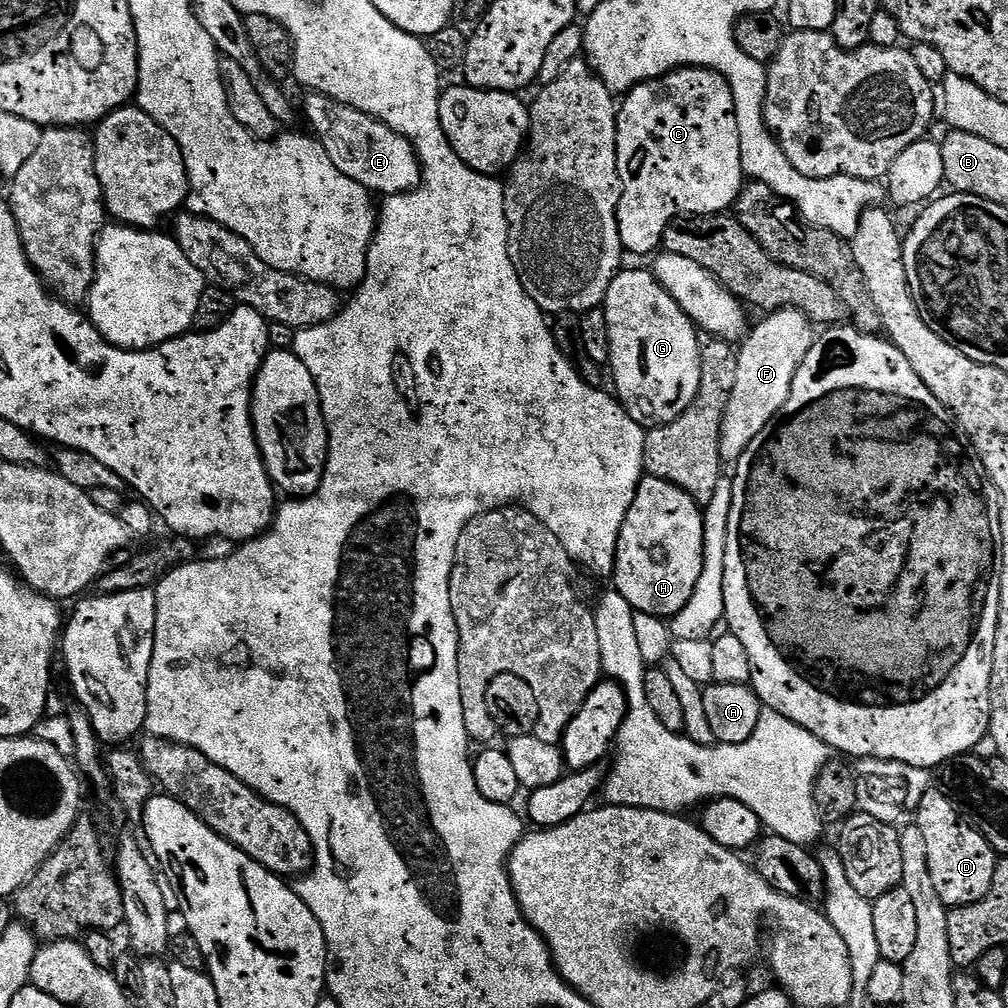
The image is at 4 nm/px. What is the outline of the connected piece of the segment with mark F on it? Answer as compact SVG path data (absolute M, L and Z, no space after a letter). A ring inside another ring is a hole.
M779 308L777 312L767 313L763 319L764 321L757 328L755 325L745 335L736 354L738 375L734 381L734 394L730 394L730 402L726 406L726 418L722 418L722 434L720 435L720 459L724 462L740 460L742 454L750 446L750 442L754 442L754 438L758 438L758 434L762 434L762 430L766 430L766 426L776 417L778 410L782 410L790 394L794 374L806 358L808 351L812 349L814 325L797 308Z

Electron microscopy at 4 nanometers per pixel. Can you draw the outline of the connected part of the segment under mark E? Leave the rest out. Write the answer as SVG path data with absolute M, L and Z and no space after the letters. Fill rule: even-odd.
M309 91L307 95L304 108L302 104L303 117L305 114L316 139L326 154L330 154L330 162L334 162L346 178L354 178L354 182L380 198L397 196L418 187L422 179L420 160L416 148L402 138L402 134L390 130L390 126L375 120L370 114L354 110L320 92Z

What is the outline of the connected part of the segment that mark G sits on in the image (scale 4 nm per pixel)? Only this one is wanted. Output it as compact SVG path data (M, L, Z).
M632 268L621 270L610 282L610 290L602 305L606 314L606 326L610 334L610 350L608 364L612 368L610 380L616 383L614 389L621 406L638 422L641 429L660 428L664 424L674 422L684 413L686 406L694 402L694 394L698 394L698 386L702 378L700 365L700 336L692 319L685 314L670 298L670 294L656 281L651 271L639 272Z

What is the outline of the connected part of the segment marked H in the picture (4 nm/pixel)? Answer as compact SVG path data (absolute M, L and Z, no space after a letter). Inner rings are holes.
M645 475L640 481L638 490L632 494L632 505L626 514L626 522L622 522L622 530L618 534L618 550L616 551L616 571L614 573L615 591L620 593L622 598L626 598L626 602L630 602L630 606L636 612L645 612L648 615L659 616L661 618L673 618L683 607L690 602L691 596L694 594L698 578L702 575L703 568L703 520L704 514L701 505L694 502L694 498L690 498L690 494L686 494L678 486L674 486L670 482L666 482L662 478L654 478Z

